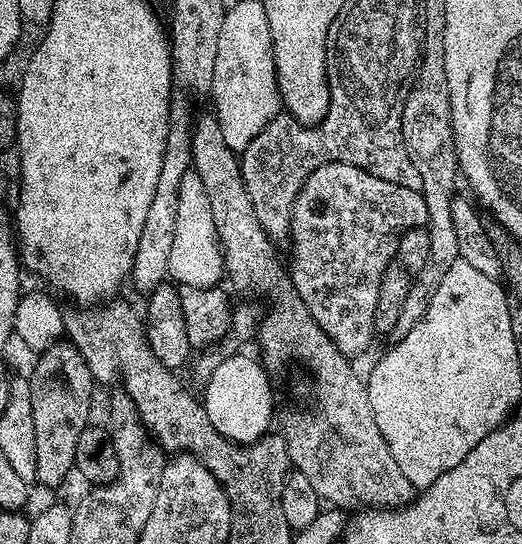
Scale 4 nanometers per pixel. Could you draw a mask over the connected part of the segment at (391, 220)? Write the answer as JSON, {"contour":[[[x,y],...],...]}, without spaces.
{"contour":[[[340,161],[325,163],[321,167],[317,167],[317,171],[313,171],[313,175],[309,175],[309,179],[305,179],[305,183],[293,203],[293,211],[291,212],[291,231],[289,234],[291,271],[289,267],[289,280],[293,283],[301,303],[305,303],[309,315],[313,315],[317,327],[321,327],[321,331],[325,331],[325,335],[329,335],[329,339],[335,344],[337,351],[341,351],[341,355],[345,355],[349,359],[356,359],[355,357],[361,356],[370,347],[371,340],[376,340],[373,311],[377,311],[377,291],[381,287],[381,275],[385,275],[385,267],[395,261],[397,243],[401,243],[401,235],[405,235],[405,231],[410,229],[424,228],[426,224],[425,199],[418,189],[401,187],[397,183],[389,183],[387,179],[377,179],[377,175],[373,175],[356,165],[341,163]]]}

